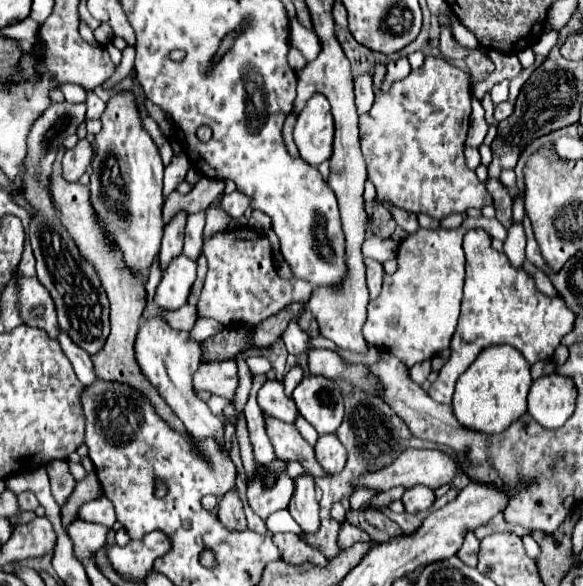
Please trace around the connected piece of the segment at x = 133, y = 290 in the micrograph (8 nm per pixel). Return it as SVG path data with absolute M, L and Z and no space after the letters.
M60 148L54 162L54 174L52 174L52 196L54 196L54 204L58 206L62 224L66 226L66 230L70 230L70 236L74 238L74 242L78 244L80 252L84 258L88 258L100 280L102 286L106 288L108 300L110 300L110 320L112 320L112 330L110 336L104 344L104 348L92 356L94 362L94 372L98 378L106 378L106 380L118 380L118 382L126 382L138 390L142 390L152 404L156 406L156 412L170 422L176 430L186 432L182 428L182 422L178 422L178 416L170 410L170 406L162 400L162 396L158 392L154 392L154 386L150 386L150 382L146 382L146 376L138 370L136 358L134 358L134 338L138 334L138 320L142 316L142 310L146 306L146 290L144 290L144 280L134 278L126 266L122 266L122 254L118 254L116 246L110 246L110 242L106 242L106 238L102 238L102 230L98 230L98 220L94 218L94 210L90 210L90 194L88 198L82 198L82 186L78 182L70 183L62 177L61 162L65 153L65 148Z

